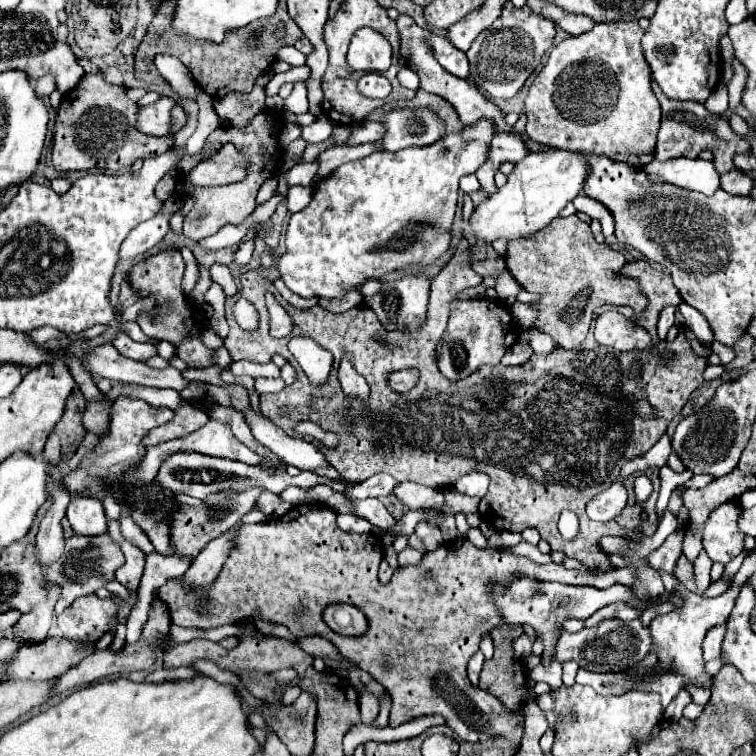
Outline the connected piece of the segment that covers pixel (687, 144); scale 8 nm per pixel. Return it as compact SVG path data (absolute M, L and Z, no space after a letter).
M652 79L652 91L660 101L662 107L662 125L658 131L658 143L656 143L656 159L676 159L676 157L698 157L700 151L708 149L714 153L714 167L718 173L726 173L736 169L732 163L732 157L736 153L750 153L750 145L736 137L730 129L730 123L724 121L718 115L712 115L704 109L702 103L694 101L672 101L666 95L662 95L658 83Z

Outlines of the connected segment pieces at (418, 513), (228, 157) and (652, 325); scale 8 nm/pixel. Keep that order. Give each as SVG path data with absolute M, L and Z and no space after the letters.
M416 509L416 511L408 511L396 525L394 525L394 535L398 535L398 533L404 533L404 535L410 535L410 533L414 533L414 527L416 527L416 523L420 523L420 521L424 521L424 517L426 517L426 511L424 509Z
M226 143L214 157L198 163L188 177L198 187L230 185L243 180L248 167L249 161L244 154L234 144Z
M630 261L622 267L620 275L640 281L642 293L648 297L648 305L646 311L636 319L636 323L648 329L653 341L658 341L657 321L660 309L664 305L678 306L682 303L680 293L672 283L672 277L662 271L656 271L648 261Z

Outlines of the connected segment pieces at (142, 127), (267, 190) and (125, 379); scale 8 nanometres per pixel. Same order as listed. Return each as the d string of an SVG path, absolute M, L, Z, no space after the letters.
M162 97L148 107L140 107L136 129L144 135L170 135L170 109L176 104L172 99Z
M273 176L270 179L268 179L259 189L256 198L257 205L260 205L269 200L271 197L273 197L276 194L277 187L278 187L277 176Z
M112 343L98 345L94 351L84 353L84 363L88 365L88 373L92 377L104 377L110 381L122 383L136 383L148 387L168 387L168 389L184 389L188 381L182 377L180 371L166 367L166 369L152 369L146 363L138 363L134 359L126 359L120 355Z

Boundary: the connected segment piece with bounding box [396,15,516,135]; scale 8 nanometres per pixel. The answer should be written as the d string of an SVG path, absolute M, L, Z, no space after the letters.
M400 15L398 21L396 21L396 25L398 25L400 37L402 37L402 49L400 49L400 51L402 51L402 55L408 59L408 63L412 63L414 71L418 73L418 77L420 77L420 89L424 89L426 93L434 93L434 95L444 97L444 99L456 109L458 119L460 119L462 125L474 125L474 123L480 121L480 119L490 119L490 121L494 123L496 131L506 131L506 133L510 133L510 135L516 133L514 127L510 127L510 125L504 121L504 115L502 115L500 107L494 105L488 97L484 97L484 95L476 89L476 85L472 85L470 79L458 79L458 77L450 75L446 69L440 67L440 63L438 63L438 61L434 59L434 55L432 55L430 45L426 43L426 35L430 35L428 29L420 29L420 27L412 21L412 17L408 17L408 15Z

